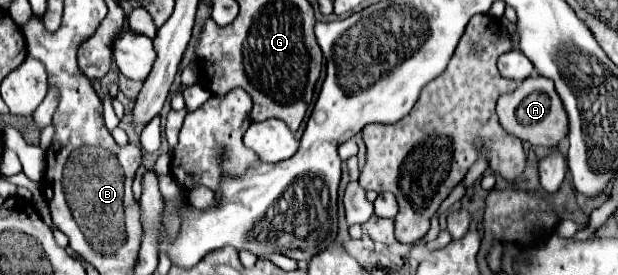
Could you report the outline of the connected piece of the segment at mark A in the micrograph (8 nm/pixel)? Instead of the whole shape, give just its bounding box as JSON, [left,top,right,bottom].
[497,75,567,147]

